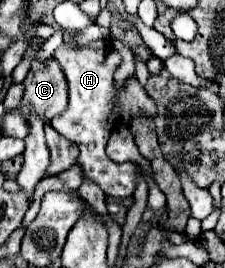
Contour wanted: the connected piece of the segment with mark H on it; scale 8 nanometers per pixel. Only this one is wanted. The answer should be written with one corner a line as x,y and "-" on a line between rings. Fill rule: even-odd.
108,39
92,41
90,45
82,49
62,45
56,49
54,55
60,61
60,67
64,69
64,75
68,77
70,101
68,101
66,111
56,115
50,121
50,125
66,139
80,145
78,165
82,165
84,177
90,177
92,181
96,181
102,187
102,191
114,199
132,197
134,187
136,187
136,173
134,173
136,165
114,163
106,155
108,137
114,125
118,123
116,117
112,117
112,75
116,67
120,65
120,55
112,49
112,43

